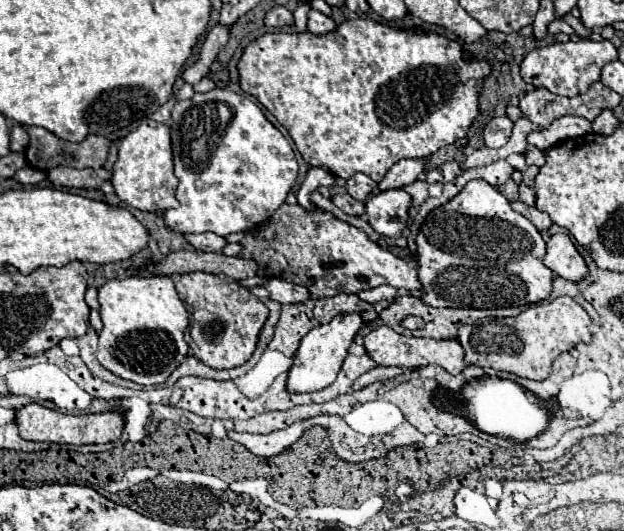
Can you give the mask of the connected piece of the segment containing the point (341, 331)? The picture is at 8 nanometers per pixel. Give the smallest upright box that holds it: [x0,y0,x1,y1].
[287,313,363,393]

